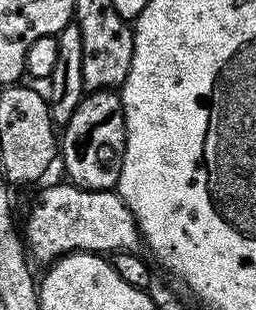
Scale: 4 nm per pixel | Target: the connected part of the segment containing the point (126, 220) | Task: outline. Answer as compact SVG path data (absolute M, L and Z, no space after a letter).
M61 182L62 184L50 184L38 196L38 201L30 208L26 216L26 236L24 232L24 244L29 255L34 256L42 263L49 266L60 256L68 252L97 252L99 254L113 254L115 252L133 252L140 244L138 223L132 214L132 210L117 191L97 192L87 188L78 188L75 184Z

